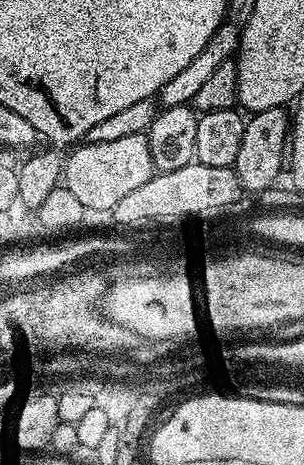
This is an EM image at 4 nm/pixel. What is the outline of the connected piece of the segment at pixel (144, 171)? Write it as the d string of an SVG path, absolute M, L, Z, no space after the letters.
M131 134L115 142L85 142L74 147L65 156L63 185L79 198L79 202L90 213L109 214L126 194L143 186L143 182L147 182L154 174L148 135Z

